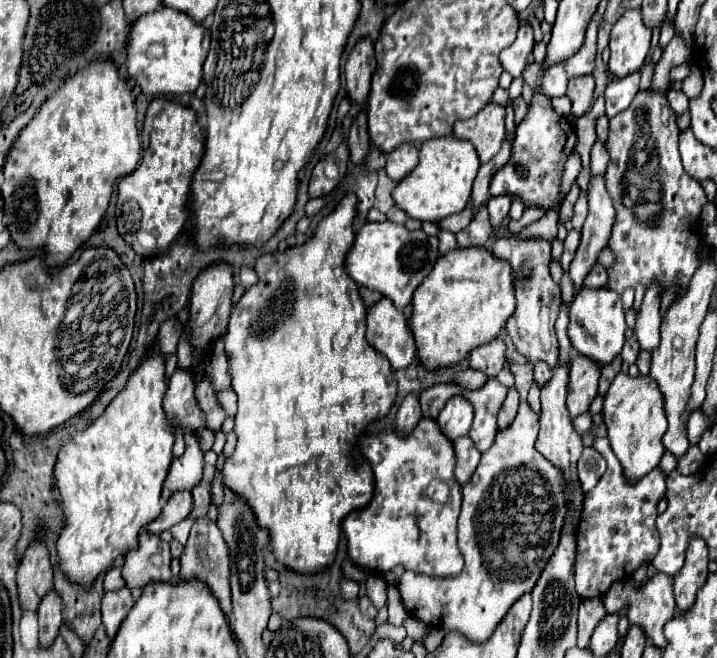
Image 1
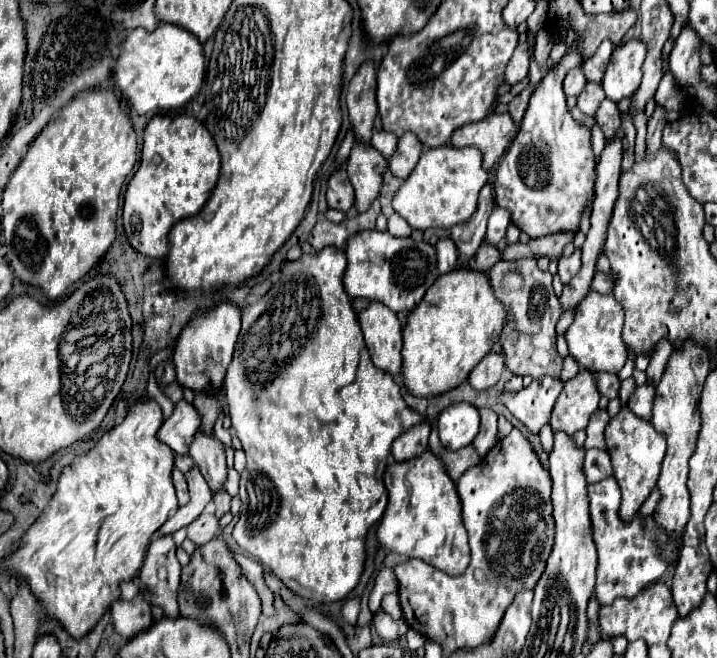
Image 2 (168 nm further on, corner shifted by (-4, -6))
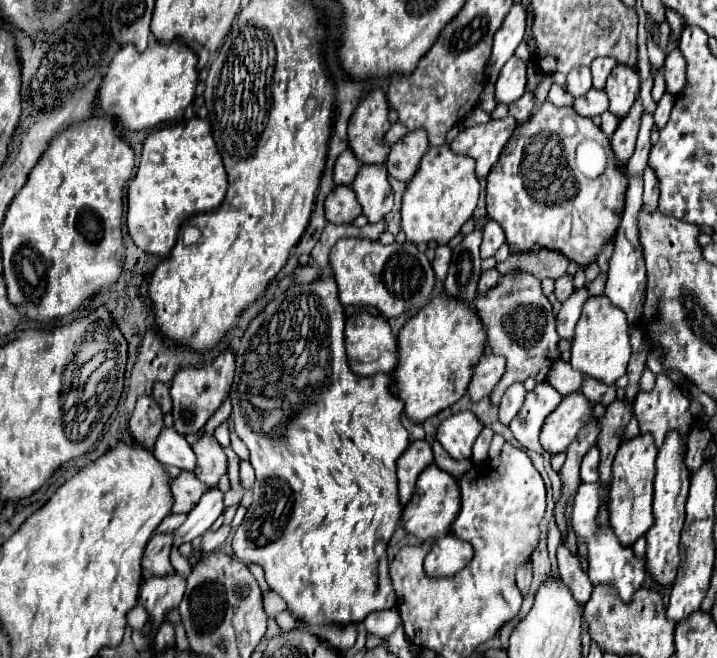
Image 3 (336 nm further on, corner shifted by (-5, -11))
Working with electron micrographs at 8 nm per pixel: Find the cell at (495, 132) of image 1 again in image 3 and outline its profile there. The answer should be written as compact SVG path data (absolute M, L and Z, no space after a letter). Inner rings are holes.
M492 119L484 125L462 129L450 143L450 149L460 155L470 155L476 159L476 177L484 179L492 165L498 161L500 151L508 143L516 129L516 119Z

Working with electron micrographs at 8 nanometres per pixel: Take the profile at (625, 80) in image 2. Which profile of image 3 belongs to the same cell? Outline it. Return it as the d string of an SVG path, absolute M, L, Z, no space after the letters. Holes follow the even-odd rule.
M616 65L606 81L606 93L610 99L610 111L618 117L626 117L640 93L640 73L636 67Z

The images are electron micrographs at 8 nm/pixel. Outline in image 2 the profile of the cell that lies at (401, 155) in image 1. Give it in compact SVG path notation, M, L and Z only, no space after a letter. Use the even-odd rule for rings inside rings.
M403 134L399 138L399 146L397 146L395 154L389 158L389 170L397 178L405 180L411 174L411 170L417 166L421 150L423 150L423 146L415 134Z

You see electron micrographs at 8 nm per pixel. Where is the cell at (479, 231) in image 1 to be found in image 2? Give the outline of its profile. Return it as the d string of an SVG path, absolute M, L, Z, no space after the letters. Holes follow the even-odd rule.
M483 242L481 248L479 248L479 252L475 254L475 258L473 258L473 262L471 262L471 268L487 274L489 268L499 260L499 256L501 256L501 252L499 252L495 246L489 246L489 244Z

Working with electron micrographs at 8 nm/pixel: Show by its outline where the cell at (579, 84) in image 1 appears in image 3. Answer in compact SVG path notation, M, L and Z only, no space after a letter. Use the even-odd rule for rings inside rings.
M590 89L584 97L574 99L574 105L572 107L582 117L596 117L596 115L602 115L608 109L608 99L606 99L606 93L604 91Z

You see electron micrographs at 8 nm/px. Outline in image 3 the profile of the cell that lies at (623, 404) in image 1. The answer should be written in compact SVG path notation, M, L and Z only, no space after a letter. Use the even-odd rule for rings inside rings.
M650 433L622 439L612 465L612 487L610 487L610 523L614 533L622 543L634 545L652 527L652 495L654 495L654 477L656 477L656 443Z

